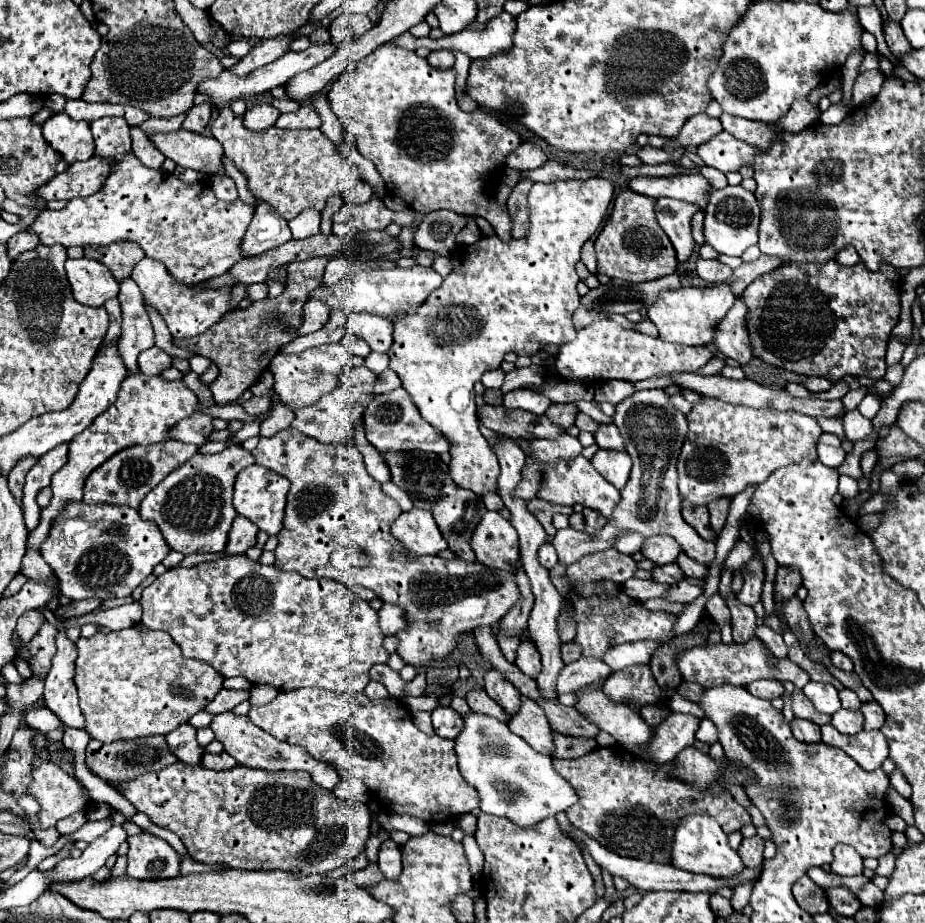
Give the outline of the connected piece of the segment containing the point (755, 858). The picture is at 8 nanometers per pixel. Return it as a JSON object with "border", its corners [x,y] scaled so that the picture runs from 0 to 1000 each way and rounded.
{"border":[[[818,905],[803,909],[797,924],[799,924],[805,939],[810,939],[810,941],[823,939],[823,935],[825,935],[825,909]]]}

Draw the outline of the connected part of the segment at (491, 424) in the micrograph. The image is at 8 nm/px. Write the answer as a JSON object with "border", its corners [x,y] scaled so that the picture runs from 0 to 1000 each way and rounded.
{"border":[[[522,439],[516,441],[518,458],[526,465],[557,473],[557,476],[576,476],[576,473],[598,473],[602,469],[609,469],[604,463],[600,463],[589,450],[576,450],[565,443],[548,443],[548,441],[533,441]]]}

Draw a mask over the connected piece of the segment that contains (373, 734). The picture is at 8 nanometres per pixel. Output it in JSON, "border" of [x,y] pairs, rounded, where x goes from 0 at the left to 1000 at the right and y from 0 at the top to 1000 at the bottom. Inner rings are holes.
{"border":[[[332,744],[319,749],[302,749],[302,753],[293,762],[271,766],[269,777],[271,783],[299,798],[302,803],[325,807],[338,822],[358,829],[369,844],[390,844],[401,861],[427,881],[442,881],[457,889],[479,889],[483,885],[509,881],[518,874],[518,861],[496,837],[492,803],[455,794],[446,785],[442,768],[431,757],[421,755],[416,759],[401,759],[395,755],[395,751],[362,751],[356,746]]]}

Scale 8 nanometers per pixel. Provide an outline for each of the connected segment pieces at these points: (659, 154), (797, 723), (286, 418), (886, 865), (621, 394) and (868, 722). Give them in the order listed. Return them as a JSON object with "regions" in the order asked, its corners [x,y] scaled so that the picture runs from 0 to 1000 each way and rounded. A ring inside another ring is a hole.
{"regions":[[[[695,159],[689,164],[689,170],[697,179],[710,179],[710,177],[721,177],[725,174],[725,168],[719,161],[706,161],[706,159]]],[[[859,777],[859,779],[855,781],[855,792],[857,792],[859,801],[870,803],[870,805],[885,805],[885,803],[888,803],[885,785],[881,785],[881,783],[877,783],[877,781],[870,781],[870,779]]],[[[299,439],[299,441],[295,441],[293,452],[282,458],[280,473],[295,473],[299,467],[310,465],[315,460],[315,456],[317,456],[317,445],[310,443],[308,439]]],[[[961,922],[959,926],[955,926],[955,928],[950,931],[950,939],[948,939],[946,946],[961,950],[961,948],[965,946],[965,941],[968,941],[968,926]]],[[[654,413],[645,424],[643,424],[643,432],[645,437],[671,437],[676,430],[684,428],[686,421],[682,415],[678,413]]],[[[948,759],[933,762],[931,772],[935,777],[935,790],[952,790],[952,785],[957,781],[957,772],[955,772],[955,766]]]]}

